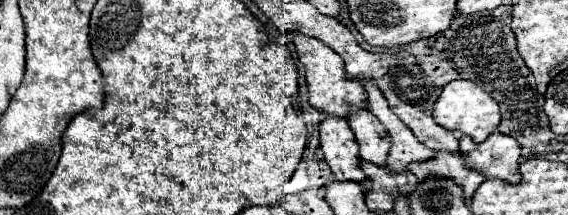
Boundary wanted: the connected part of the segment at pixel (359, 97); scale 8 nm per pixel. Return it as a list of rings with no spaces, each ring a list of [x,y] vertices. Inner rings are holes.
[[[291,33],[291,39],[297,47],[297,57],[305,67],[305,81],[309,87],[309,103],[311,107],[327,113],[327,115],[337,115],[337,117],[347,117],[349,105],[361,105],[367,107],[365,103],[365,89],[361,81],[355,81],[353,77],[347,77],[343,69],[343,59],[327,45],[323,45],[315,37],[307,37],[303,33]]]

